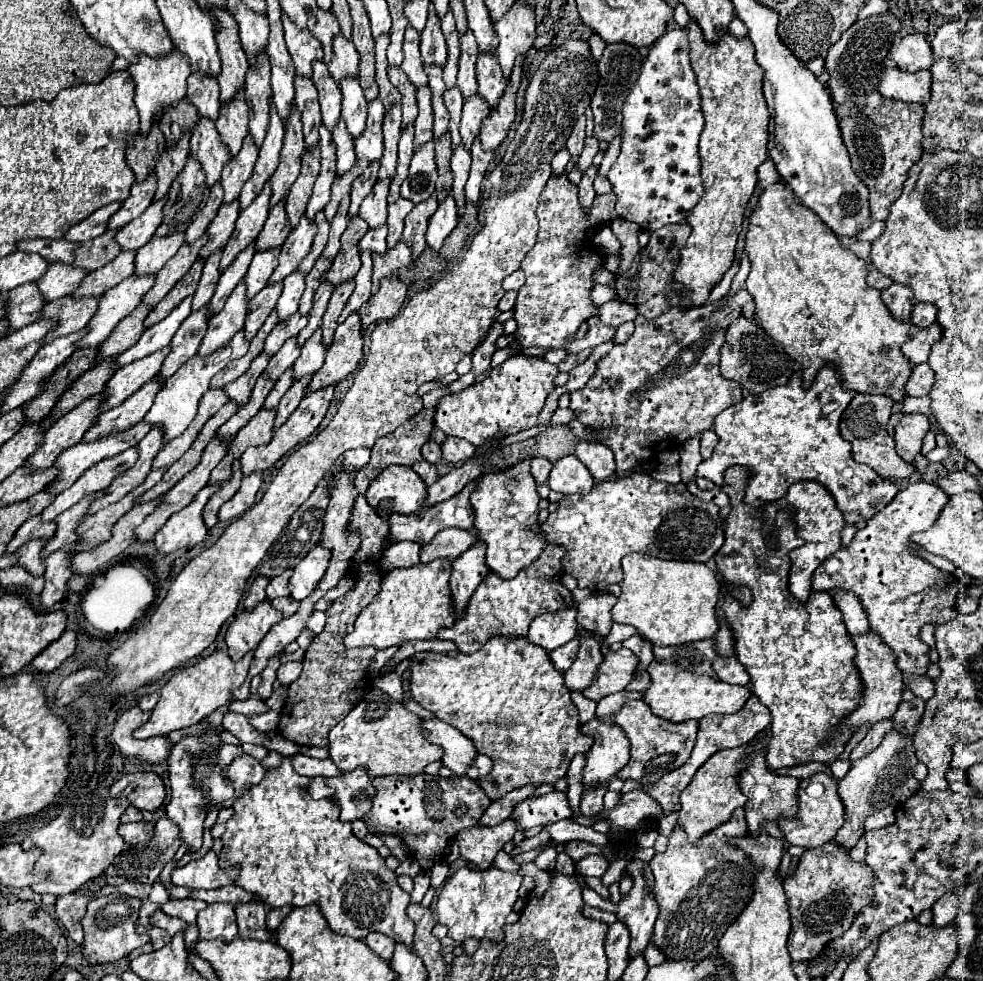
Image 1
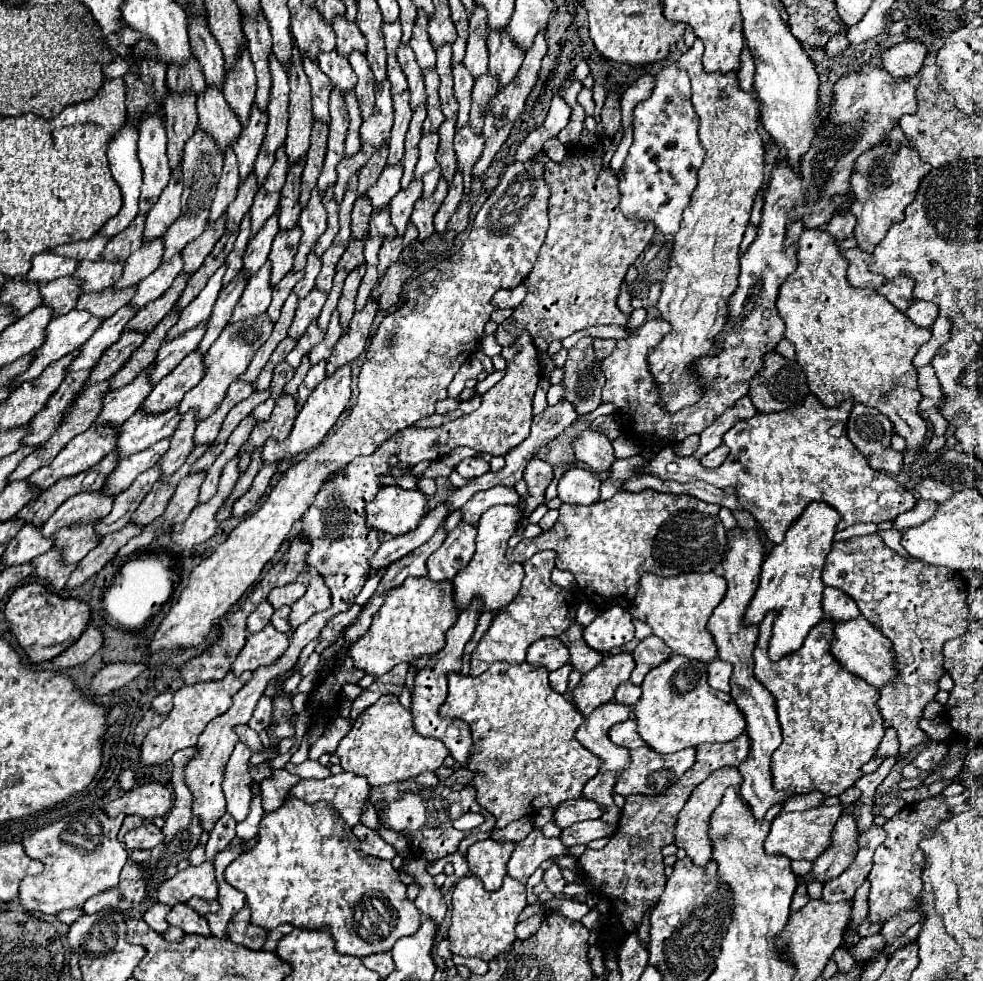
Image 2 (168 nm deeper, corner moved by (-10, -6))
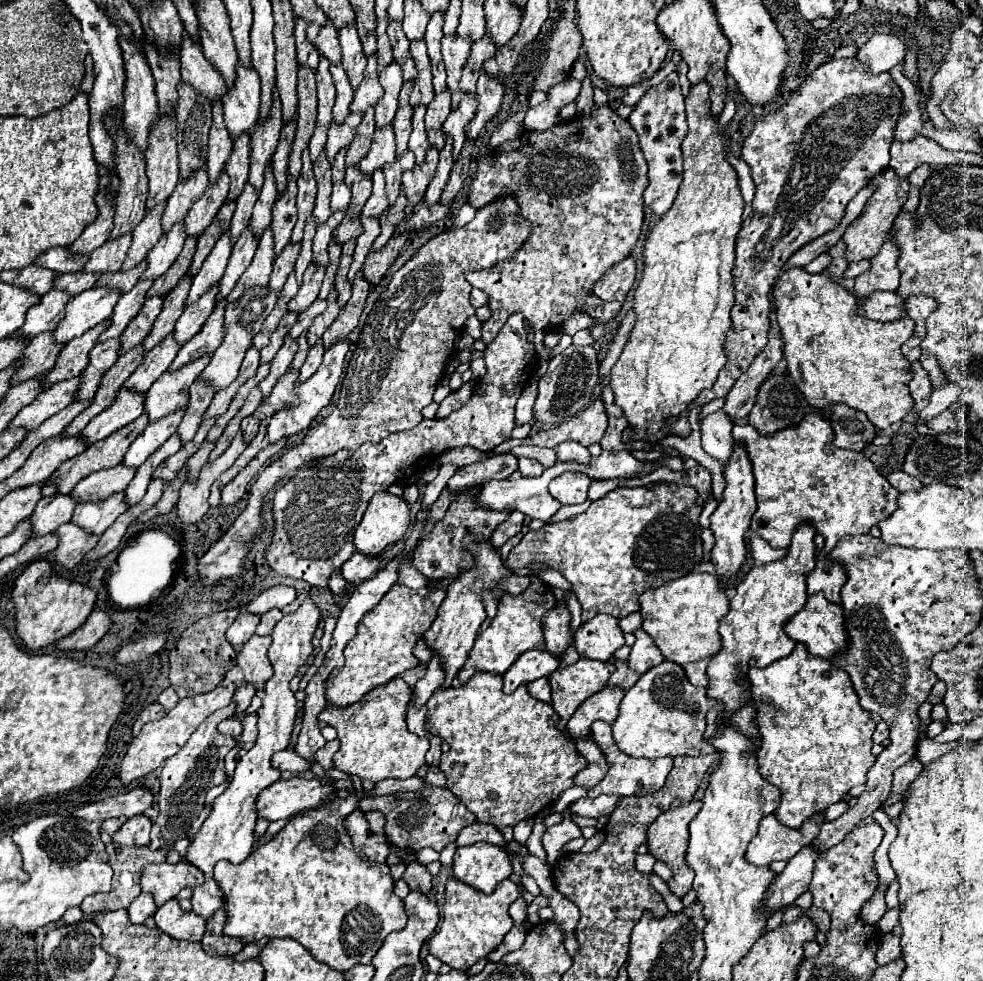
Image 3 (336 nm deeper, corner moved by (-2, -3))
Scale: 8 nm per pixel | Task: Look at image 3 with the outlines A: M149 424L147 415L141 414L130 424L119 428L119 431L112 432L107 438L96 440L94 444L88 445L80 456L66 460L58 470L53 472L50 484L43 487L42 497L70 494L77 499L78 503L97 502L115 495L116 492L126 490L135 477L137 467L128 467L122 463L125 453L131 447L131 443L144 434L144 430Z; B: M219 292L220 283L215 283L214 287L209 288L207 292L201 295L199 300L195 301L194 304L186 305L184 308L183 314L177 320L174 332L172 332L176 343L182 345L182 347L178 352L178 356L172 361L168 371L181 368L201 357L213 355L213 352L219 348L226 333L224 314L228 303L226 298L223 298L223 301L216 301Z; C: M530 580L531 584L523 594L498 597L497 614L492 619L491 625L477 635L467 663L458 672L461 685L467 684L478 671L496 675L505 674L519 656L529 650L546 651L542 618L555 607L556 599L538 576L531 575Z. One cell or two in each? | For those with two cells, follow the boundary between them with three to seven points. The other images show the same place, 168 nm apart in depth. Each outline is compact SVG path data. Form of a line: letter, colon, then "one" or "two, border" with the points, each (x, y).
A: two, border (121, 463), (105, 469), (92, 471), (83, 477), (70, 493)
B: two, border (217, 302), (198, 331), (182, 345)
C: one

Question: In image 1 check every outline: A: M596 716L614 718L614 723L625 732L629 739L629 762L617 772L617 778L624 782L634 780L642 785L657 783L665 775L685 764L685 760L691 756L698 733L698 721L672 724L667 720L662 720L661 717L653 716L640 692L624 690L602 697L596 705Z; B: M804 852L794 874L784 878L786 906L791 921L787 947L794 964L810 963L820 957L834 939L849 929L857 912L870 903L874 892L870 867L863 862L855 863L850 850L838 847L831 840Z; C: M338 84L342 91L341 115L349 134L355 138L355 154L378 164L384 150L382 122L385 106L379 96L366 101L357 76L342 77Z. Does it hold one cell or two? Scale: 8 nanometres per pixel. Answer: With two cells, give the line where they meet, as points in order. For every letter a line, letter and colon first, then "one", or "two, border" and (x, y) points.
A: two, border (641, 698), (630, 699), (618, 710), (614, 718)
B: one
C: two, border (368, 102), (366, 105), (364, 128), (355, 139)

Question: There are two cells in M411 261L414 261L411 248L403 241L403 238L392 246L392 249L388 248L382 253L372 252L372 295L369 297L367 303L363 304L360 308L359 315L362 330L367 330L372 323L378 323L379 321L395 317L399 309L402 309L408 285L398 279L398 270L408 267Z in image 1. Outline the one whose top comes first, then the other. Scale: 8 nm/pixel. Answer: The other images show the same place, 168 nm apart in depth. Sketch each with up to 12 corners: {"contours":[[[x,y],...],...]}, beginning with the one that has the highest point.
{"contours":[[[403,238],[392,249],[372,252],[372,294],[381,279],[398,276],[414,261]],[[398,276],[381,279],[360,308],[362,330],[395,317],[408,285]]]}

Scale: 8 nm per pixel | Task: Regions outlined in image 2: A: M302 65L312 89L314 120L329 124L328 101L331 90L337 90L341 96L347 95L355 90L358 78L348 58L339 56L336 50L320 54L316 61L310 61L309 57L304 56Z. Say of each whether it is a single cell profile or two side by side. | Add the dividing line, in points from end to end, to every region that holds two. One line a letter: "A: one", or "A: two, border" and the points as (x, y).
A: two, border (316, 61), (320, 70), (329, 80), (332, 89)

